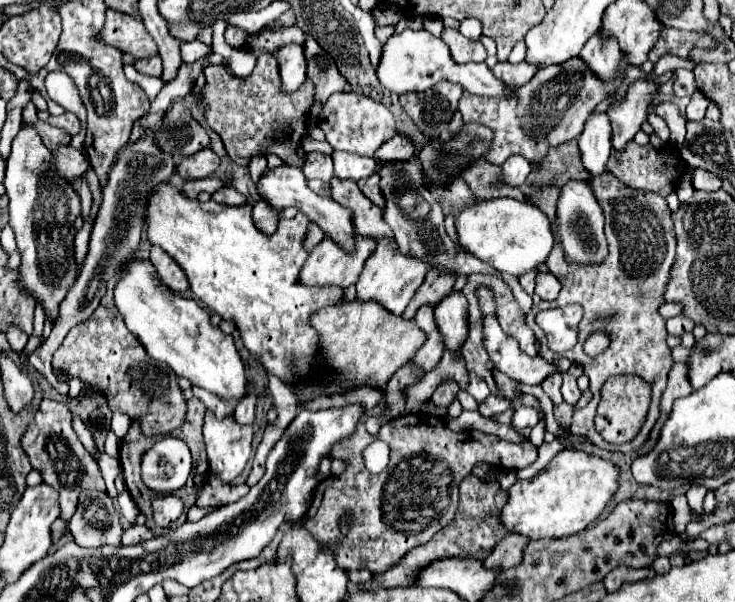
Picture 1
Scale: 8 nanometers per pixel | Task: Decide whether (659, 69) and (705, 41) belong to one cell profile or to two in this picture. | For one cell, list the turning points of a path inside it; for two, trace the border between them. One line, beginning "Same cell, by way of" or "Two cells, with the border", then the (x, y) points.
Two cells, with the border (655, 63), (664, 54), (667, 53), (672, 53), (675, 54), (677, 57), (687, 59)

